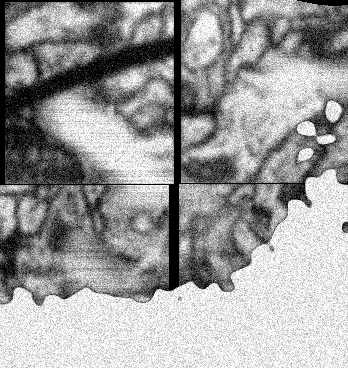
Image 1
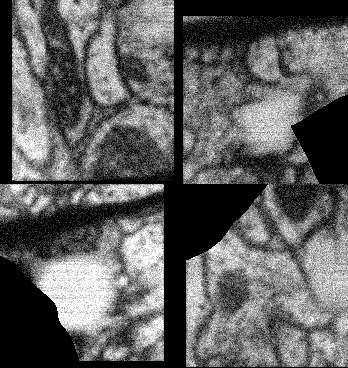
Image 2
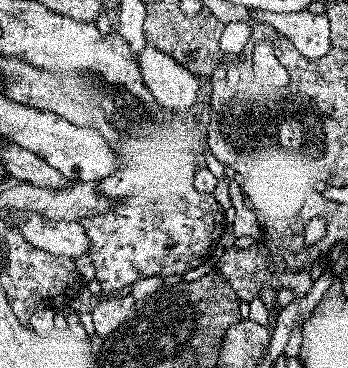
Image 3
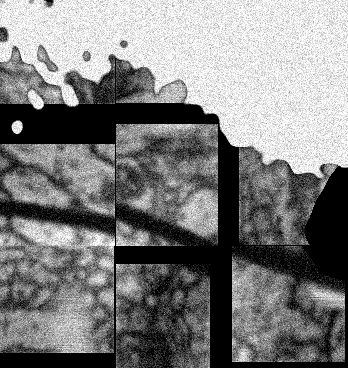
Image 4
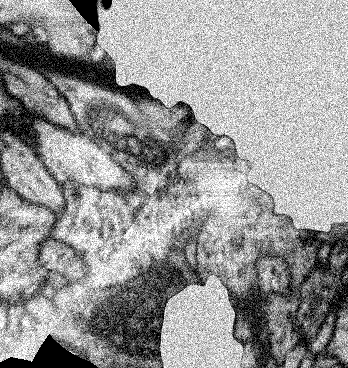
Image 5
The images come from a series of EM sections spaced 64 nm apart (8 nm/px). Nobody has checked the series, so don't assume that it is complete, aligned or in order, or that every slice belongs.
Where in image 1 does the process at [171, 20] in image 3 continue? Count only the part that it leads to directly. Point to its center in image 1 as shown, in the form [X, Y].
[161, 274]

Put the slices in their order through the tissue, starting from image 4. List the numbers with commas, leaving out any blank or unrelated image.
4, 1, 5, 2, 3

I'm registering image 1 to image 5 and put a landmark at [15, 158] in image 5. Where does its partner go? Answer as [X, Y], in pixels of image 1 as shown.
[153, 29]

